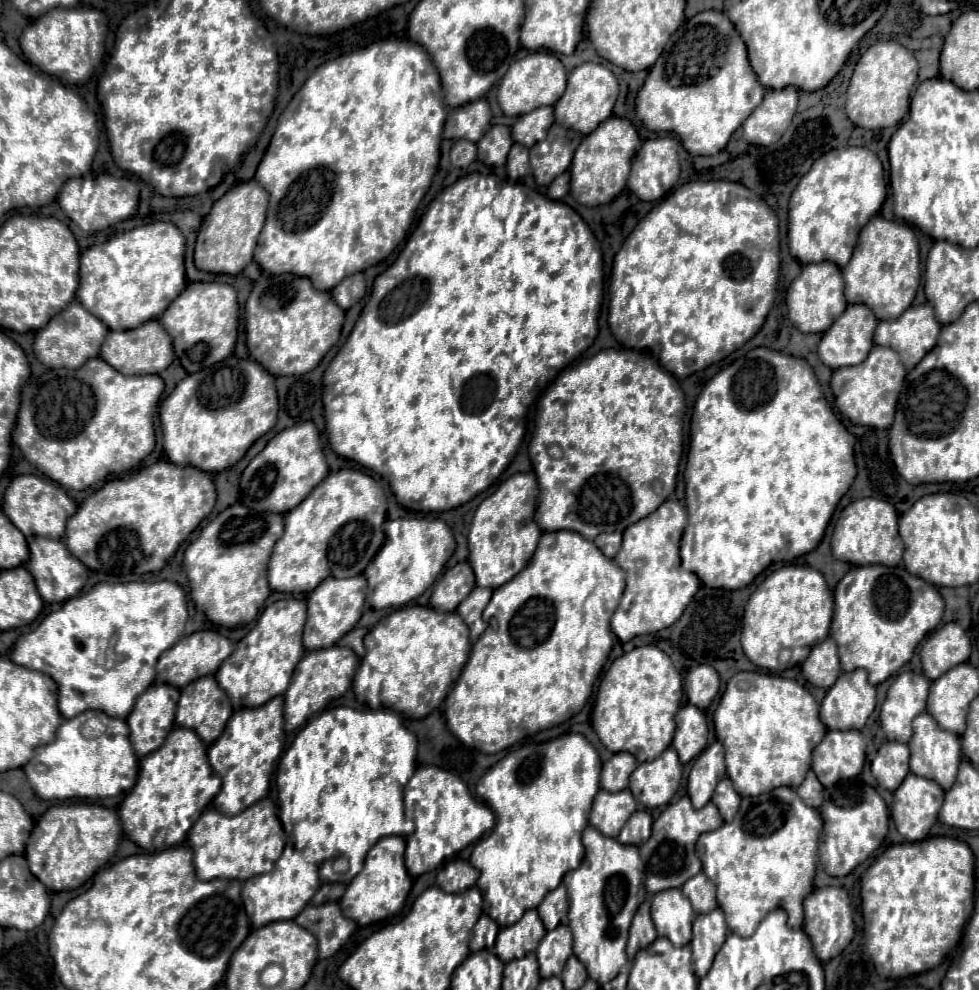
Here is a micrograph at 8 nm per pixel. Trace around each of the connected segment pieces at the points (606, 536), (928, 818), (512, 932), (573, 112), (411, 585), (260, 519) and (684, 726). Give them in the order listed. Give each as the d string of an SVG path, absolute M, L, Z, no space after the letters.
M601 533L601 537L595 537L595 545L607 557L615 557L621 547L621 533Z
M909 773L893 793L891 817L907 841L923 841L943 805L945 791L925 777Z
M535 909L527 911L515 925L503 927L495 941L495 951L501 961L521 959L527 953L535 951L541 937L545 935L545 927Z
M583 63L569 73L567 89L563 97L555 103L555 123L575 133L589 135L593 129L597 129L601 121L611 117L617 95L619 95L619 81L607 67L599 63Z
M415 517L387 519L383 524L385 540L379 553L365 569L371 597L367 601L373 609L399 607L417 599L441 575L445 563L455 551L455 539L449 525L439 518Z
M241 503L227 507L201 529L199 537L185 551L183 567L189 577L191 599L211 623L233 629L249 625L259 615L259 609L271 593L267 563L281 533L283 515L255 513Z
M685 705L675 715L677 731L673 737L673 749L679 753L681 763L689 763L697 757L707 745L707 719L701 709L695 705Z

